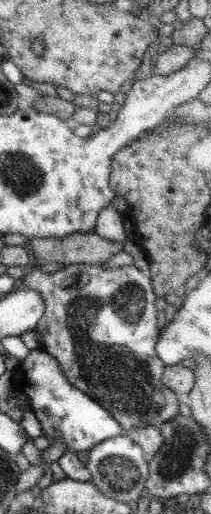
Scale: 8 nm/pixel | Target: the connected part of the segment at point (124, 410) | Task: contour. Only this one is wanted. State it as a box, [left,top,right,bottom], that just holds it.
[17,264,180,433]

